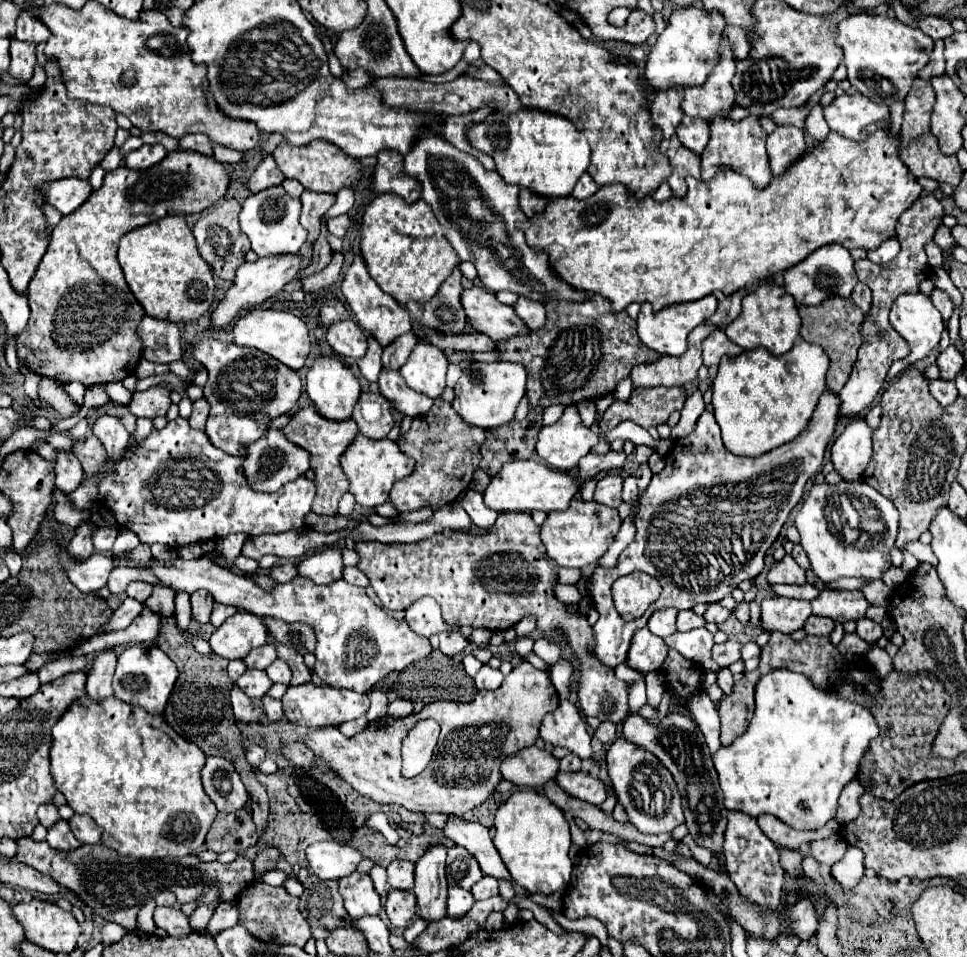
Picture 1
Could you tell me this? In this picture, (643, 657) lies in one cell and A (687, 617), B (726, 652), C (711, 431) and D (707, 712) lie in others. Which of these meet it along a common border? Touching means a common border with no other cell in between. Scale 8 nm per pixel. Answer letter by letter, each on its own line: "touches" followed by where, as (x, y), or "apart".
A: apart
B: apart
C: touches (631, 641)
D: apart

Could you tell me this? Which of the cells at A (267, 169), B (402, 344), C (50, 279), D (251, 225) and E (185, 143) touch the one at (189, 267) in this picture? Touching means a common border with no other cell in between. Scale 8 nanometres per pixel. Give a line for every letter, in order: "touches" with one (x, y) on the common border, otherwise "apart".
A: apart
B: apart
C: touches (120, 264)
D: apart
E: apart

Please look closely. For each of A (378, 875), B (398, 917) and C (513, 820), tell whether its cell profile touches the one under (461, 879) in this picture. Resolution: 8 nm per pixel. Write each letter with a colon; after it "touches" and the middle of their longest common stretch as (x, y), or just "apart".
A: apart
B: apart
C: apart

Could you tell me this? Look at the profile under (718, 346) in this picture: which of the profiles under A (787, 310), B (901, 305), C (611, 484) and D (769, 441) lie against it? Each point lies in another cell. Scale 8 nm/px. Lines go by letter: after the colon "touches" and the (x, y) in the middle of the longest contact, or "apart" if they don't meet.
A: touches (732, 341)
B: apart
C: apart
D: touches (729, 356)

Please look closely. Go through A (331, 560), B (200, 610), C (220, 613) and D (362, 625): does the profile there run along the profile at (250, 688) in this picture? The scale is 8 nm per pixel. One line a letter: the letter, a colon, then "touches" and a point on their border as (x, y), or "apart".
A: apart
B: apart
C: apart
D: apart

